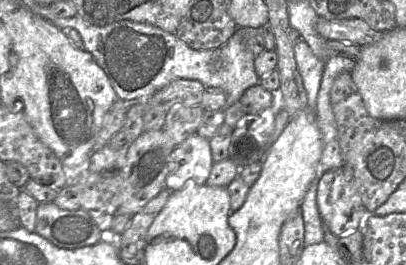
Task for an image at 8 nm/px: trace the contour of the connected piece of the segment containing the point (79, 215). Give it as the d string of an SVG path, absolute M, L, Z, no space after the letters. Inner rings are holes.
M53 202L38 204L34 232L64 249L94 245L102 239L102 232L86 211L62 209Z

